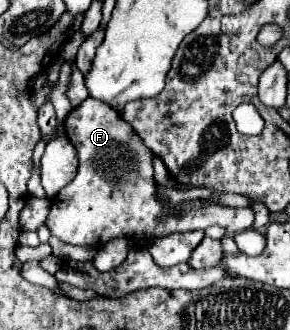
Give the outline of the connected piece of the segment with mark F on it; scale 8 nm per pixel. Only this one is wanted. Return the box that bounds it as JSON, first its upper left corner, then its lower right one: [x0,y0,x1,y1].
[45,97,253,249]

